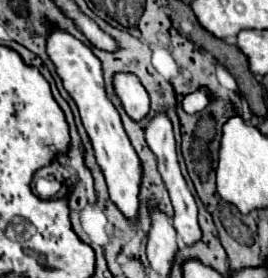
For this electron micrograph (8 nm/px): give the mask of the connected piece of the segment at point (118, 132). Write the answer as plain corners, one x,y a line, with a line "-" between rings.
53,29
47,41
47,53
51,61
57,67
57,75
61,77
65,89
73,97
73,101
79,107
83,125
87,129
87,135
93,143
95,149
95,159
97,165
101,167
107,185
109,185
109,195
111,201
119,207
119,211
133,219
137,217
137,207
139,207
139,183
141,183
141,161
123,129
119,111
111,103
111,99
105,93
105,81
103,81
103,71
101,71
101,61
93,55
91,47
83,45
79,39
71,37
69,33
61,29

